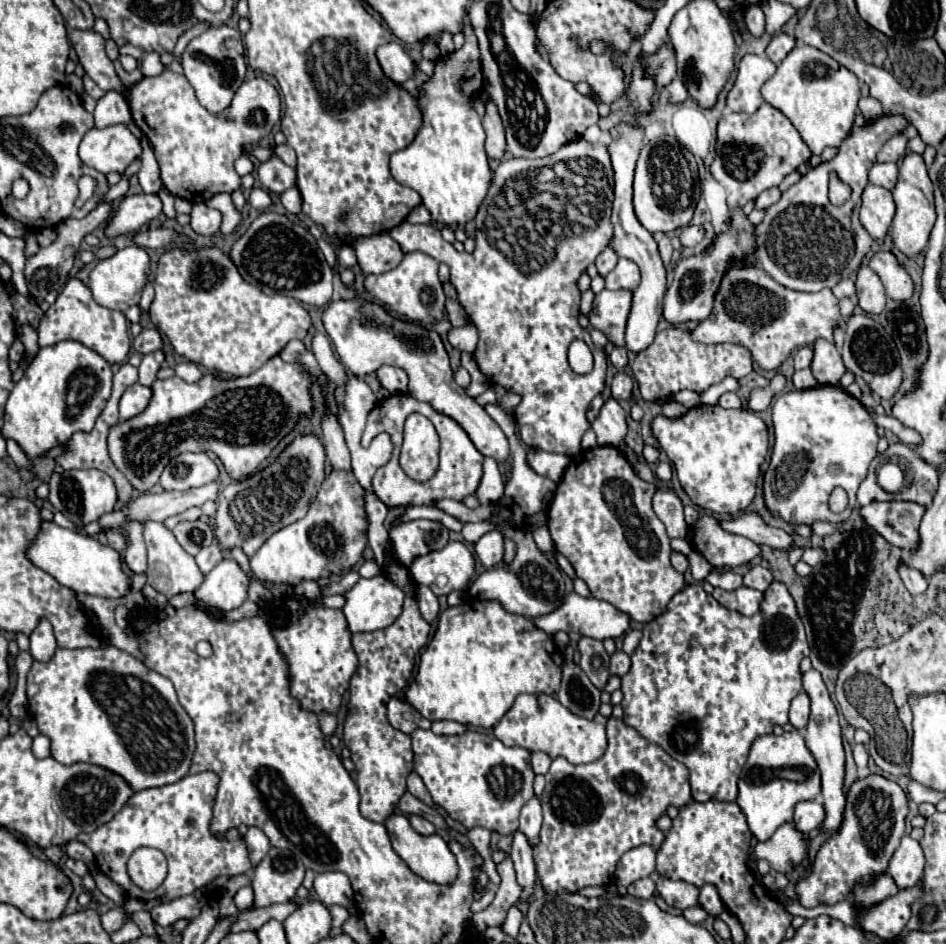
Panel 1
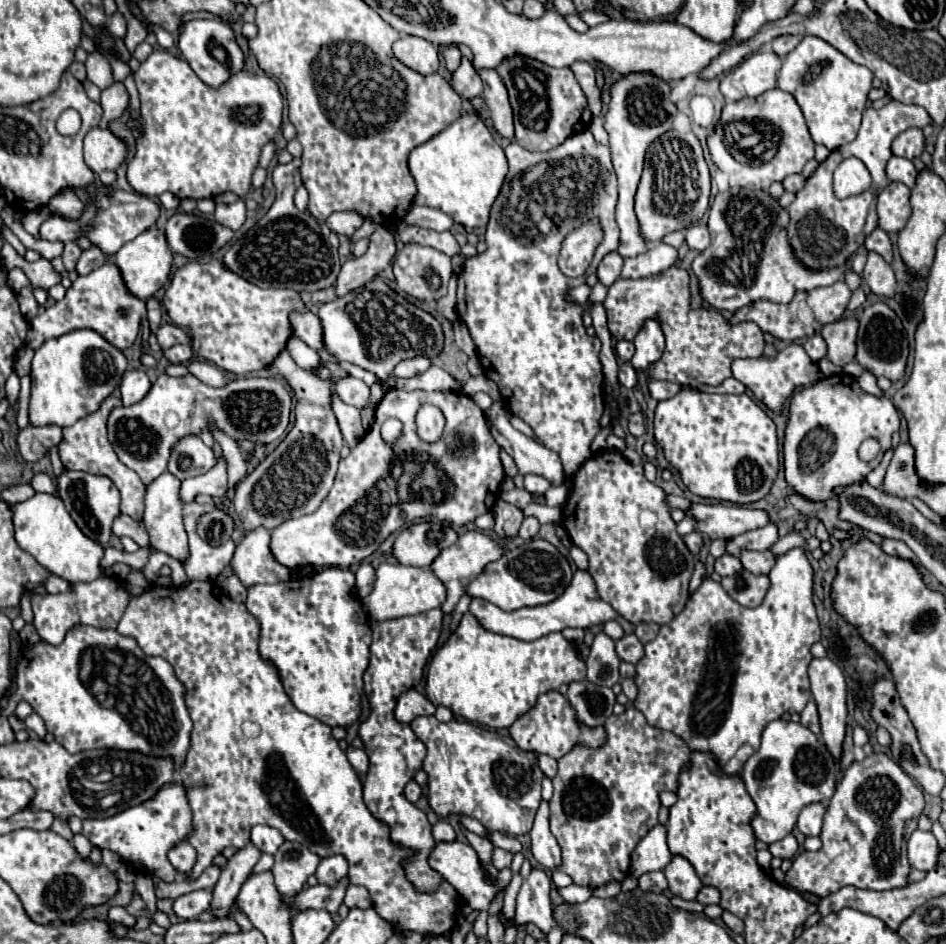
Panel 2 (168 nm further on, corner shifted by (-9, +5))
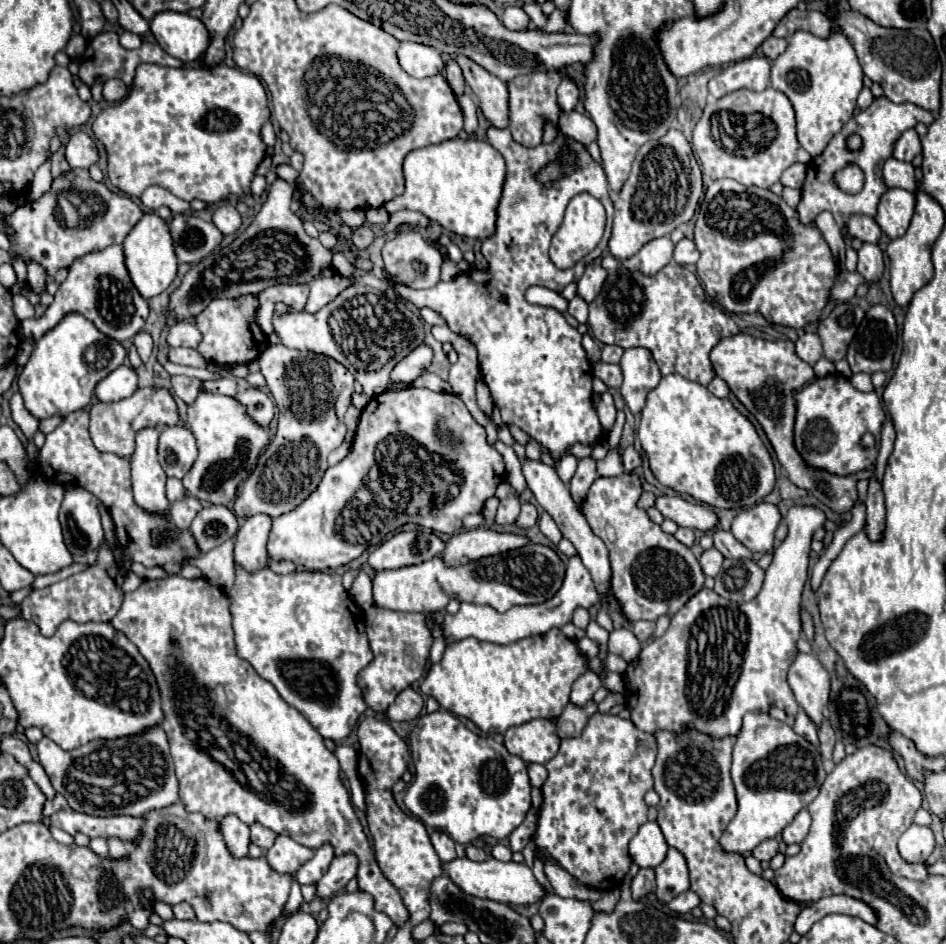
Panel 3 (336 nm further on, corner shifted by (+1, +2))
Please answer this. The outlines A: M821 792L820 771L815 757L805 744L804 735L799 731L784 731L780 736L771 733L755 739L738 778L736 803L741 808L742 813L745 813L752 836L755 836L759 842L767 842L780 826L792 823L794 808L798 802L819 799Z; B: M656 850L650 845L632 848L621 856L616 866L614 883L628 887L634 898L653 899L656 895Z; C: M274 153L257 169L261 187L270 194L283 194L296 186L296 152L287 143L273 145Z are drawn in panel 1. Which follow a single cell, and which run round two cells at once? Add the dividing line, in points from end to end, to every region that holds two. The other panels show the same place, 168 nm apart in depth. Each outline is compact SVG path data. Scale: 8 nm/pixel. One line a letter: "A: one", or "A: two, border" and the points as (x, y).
A: one
B: two, border (654, 876), (640, 877), (627, 886)
C: two, border (274, 152), (288, 165), (295, 167)

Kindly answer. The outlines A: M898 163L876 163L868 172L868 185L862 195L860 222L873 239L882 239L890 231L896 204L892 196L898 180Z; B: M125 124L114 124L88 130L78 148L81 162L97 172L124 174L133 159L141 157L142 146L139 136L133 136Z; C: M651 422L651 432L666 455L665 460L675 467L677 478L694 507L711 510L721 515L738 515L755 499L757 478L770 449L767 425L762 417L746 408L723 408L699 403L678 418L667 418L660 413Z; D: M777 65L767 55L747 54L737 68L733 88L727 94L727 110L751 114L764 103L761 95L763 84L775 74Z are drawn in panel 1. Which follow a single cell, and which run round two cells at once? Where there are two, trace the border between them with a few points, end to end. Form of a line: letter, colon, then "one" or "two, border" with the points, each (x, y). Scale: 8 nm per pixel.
A: two, border (868, 183), (882, 185), (891, 191)
B: one
C: one
D: one

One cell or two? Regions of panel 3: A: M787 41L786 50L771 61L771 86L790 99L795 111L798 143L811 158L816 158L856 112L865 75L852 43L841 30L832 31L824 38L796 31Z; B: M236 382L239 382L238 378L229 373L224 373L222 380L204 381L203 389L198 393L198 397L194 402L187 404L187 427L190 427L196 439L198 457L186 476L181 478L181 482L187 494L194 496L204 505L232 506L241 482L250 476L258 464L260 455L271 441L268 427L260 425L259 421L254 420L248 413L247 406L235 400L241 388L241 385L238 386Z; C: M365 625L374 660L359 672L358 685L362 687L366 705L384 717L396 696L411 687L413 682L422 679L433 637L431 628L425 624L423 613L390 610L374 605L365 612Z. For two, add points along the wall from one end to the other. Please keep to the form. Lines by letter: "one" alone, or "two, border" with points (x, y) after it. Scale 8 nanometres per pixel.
A: one
B: two, border (203, 390), (219, 393), (234, 397)
C: one

